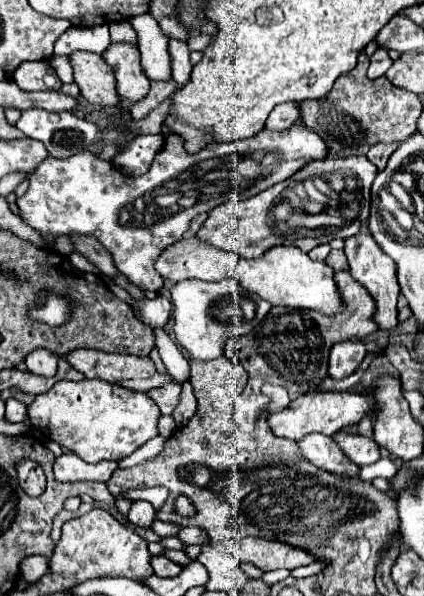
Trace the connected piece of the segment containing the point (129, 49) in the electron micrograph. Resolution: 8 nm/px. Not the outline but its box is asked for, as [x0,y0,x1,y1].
[103,43,149,113]

